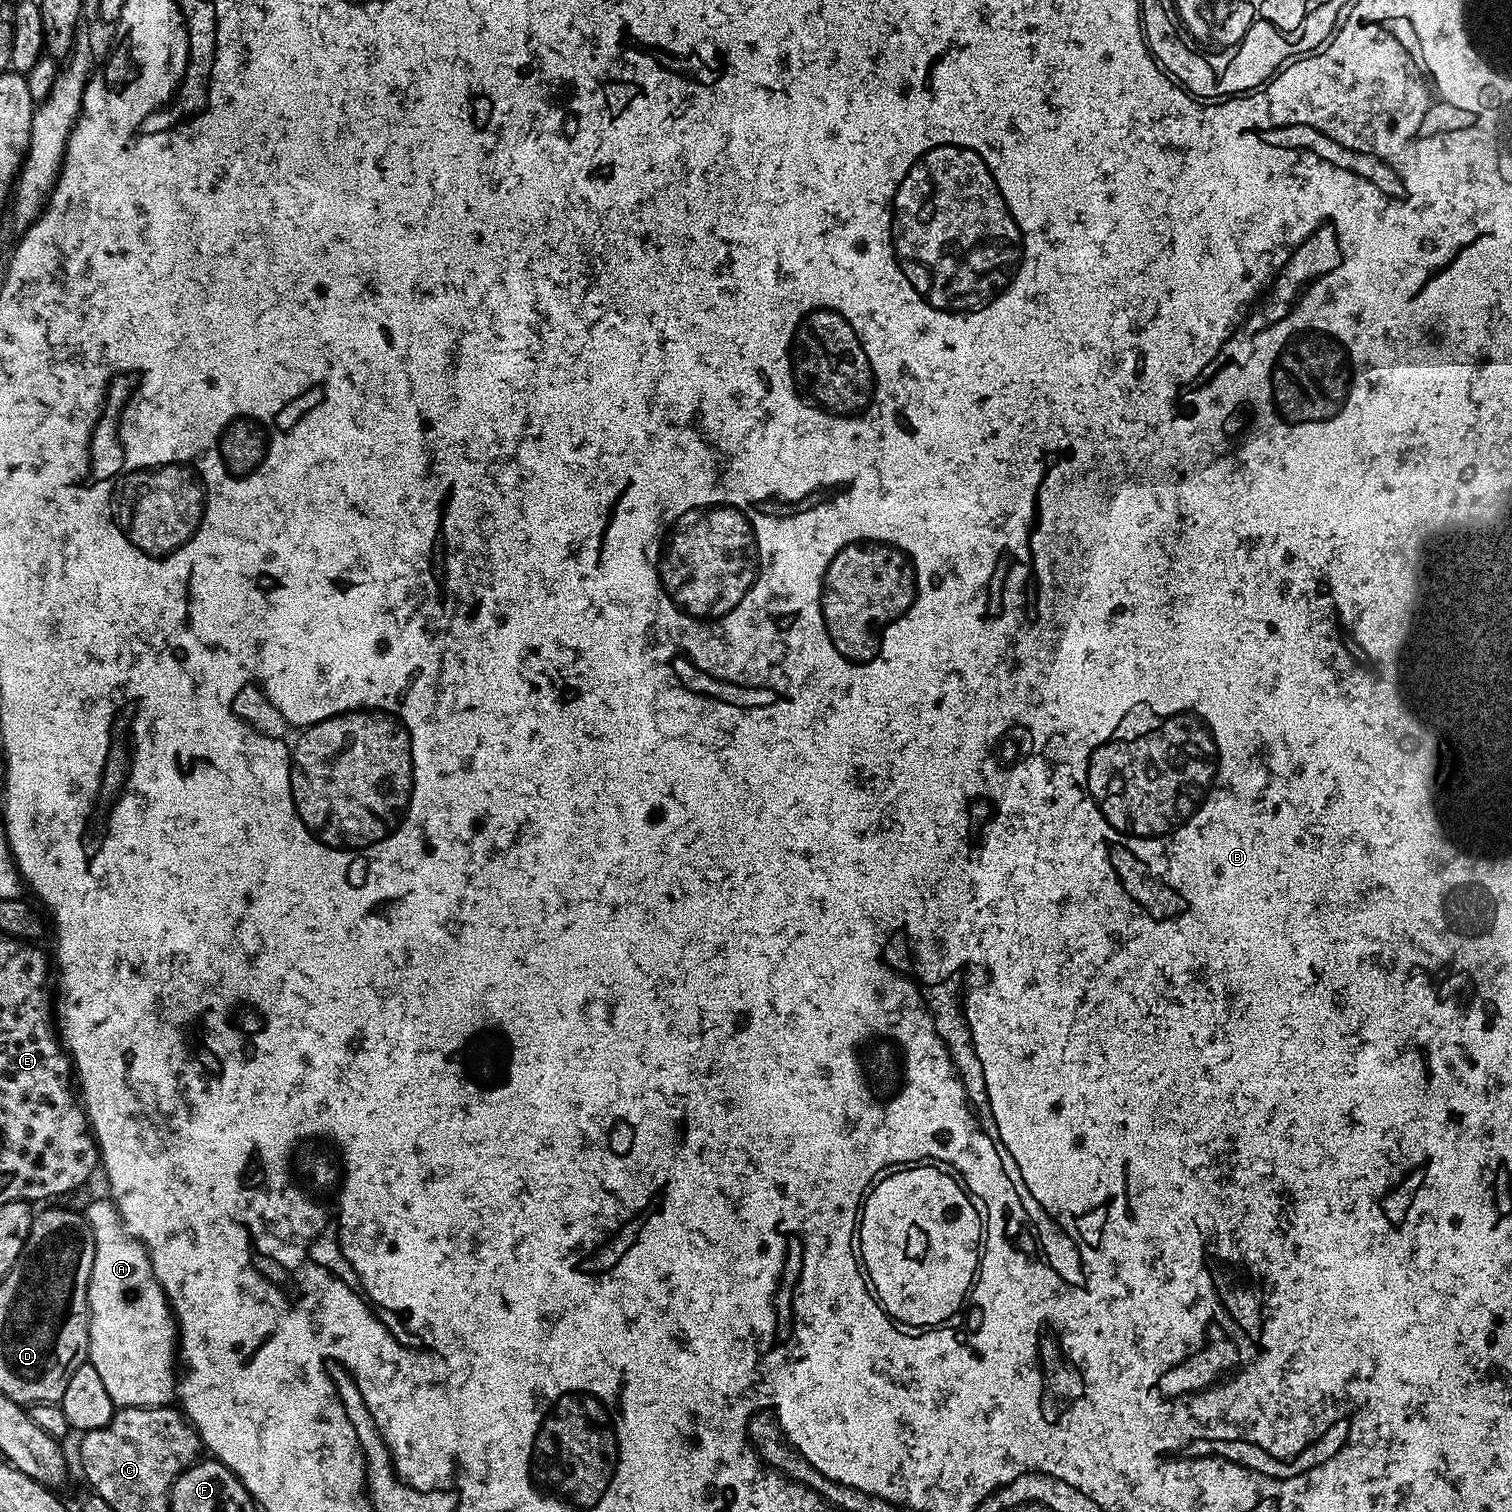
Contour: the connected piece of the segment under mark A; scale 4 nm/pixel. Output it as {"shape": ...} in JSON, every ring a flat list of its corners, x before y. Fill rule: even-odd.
{"shape":[[111,1199,96,1200,86,1211,96,1249,88,1283,88,1360,98,1370,113,1405,121,1408,163,1408,173,1403,178,1392,178,1329,176,1318,156,1280,148,1252,120,1221]]}

